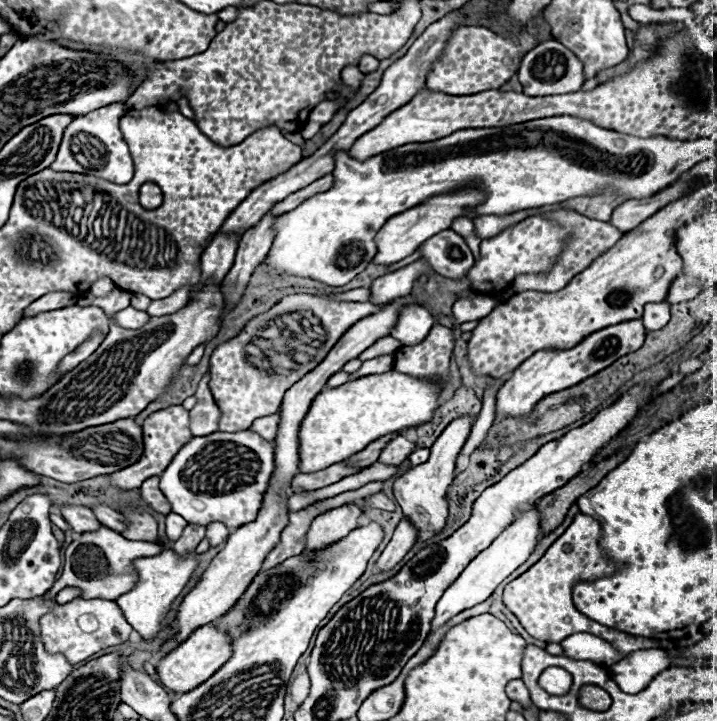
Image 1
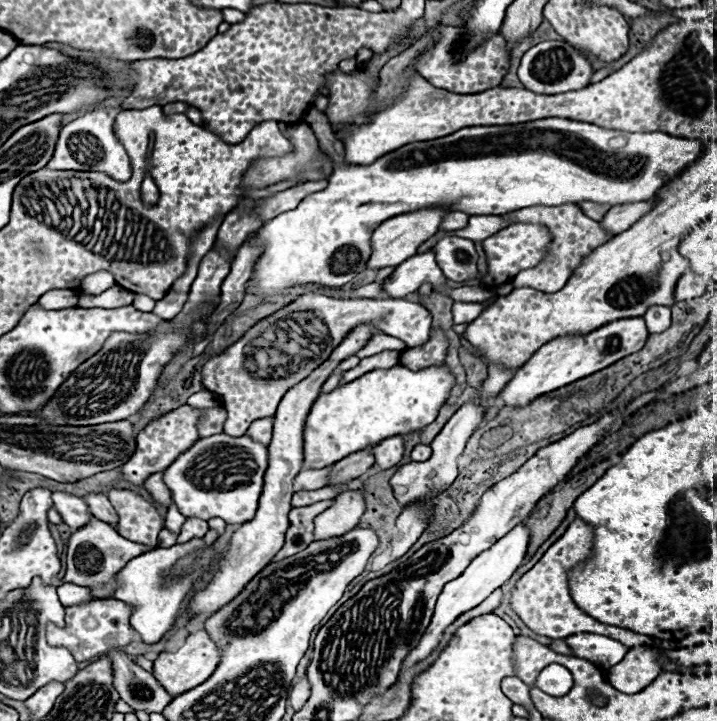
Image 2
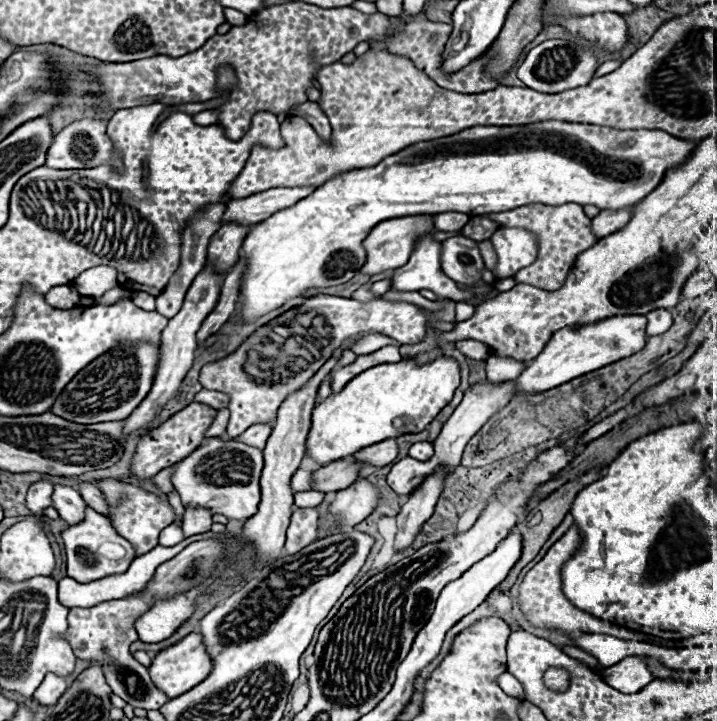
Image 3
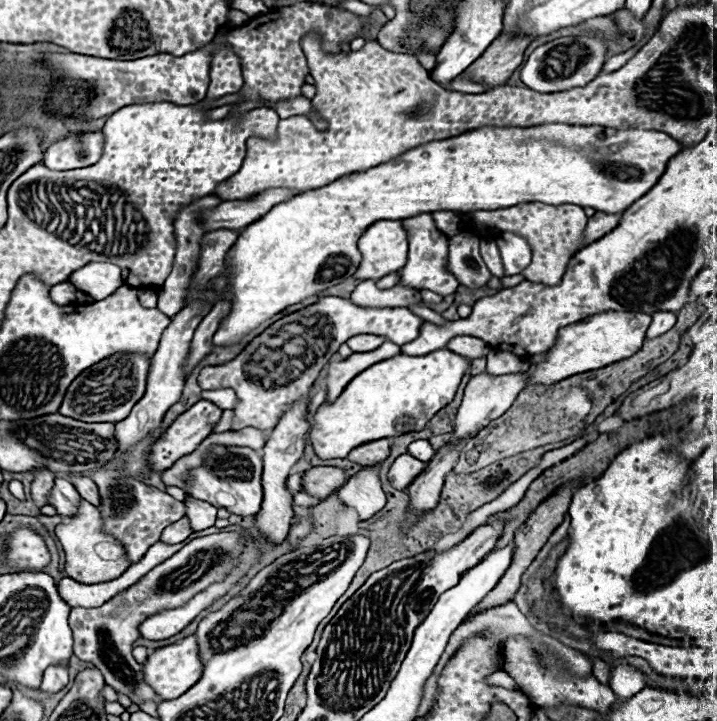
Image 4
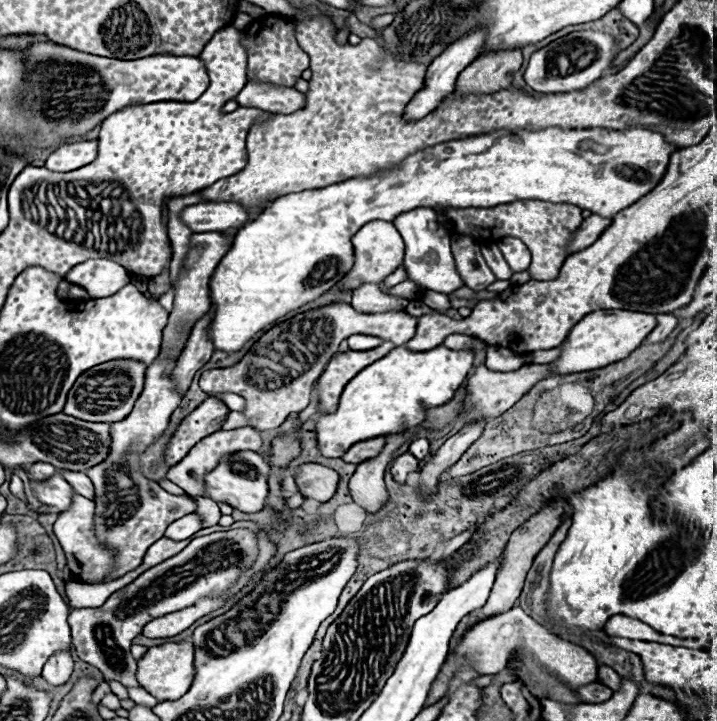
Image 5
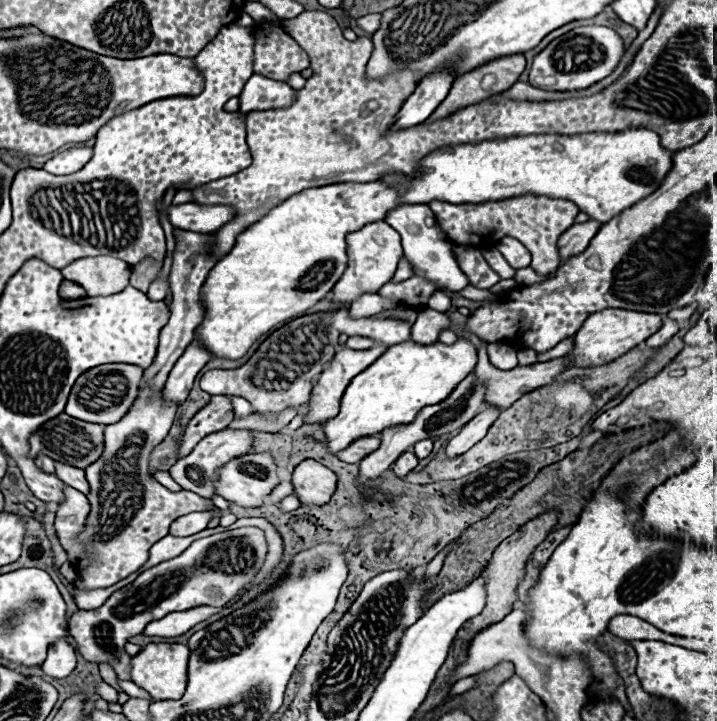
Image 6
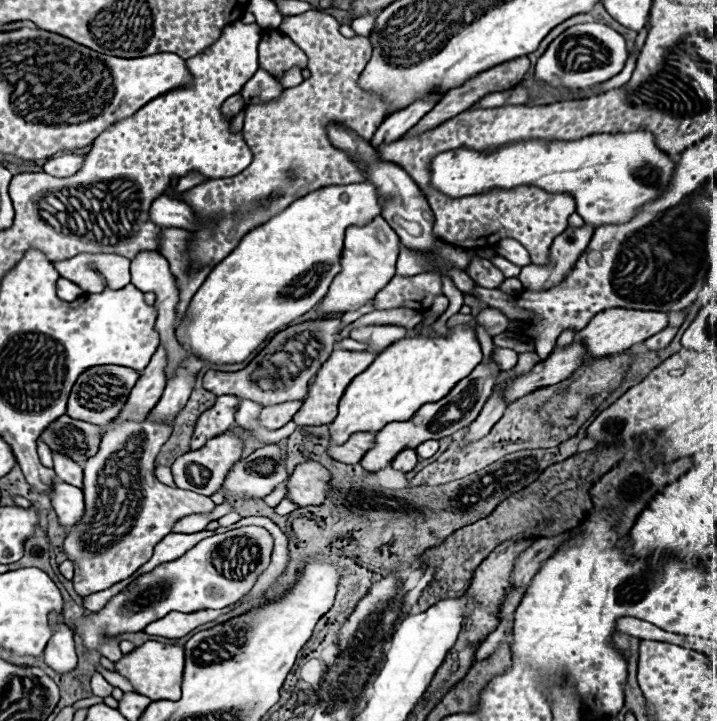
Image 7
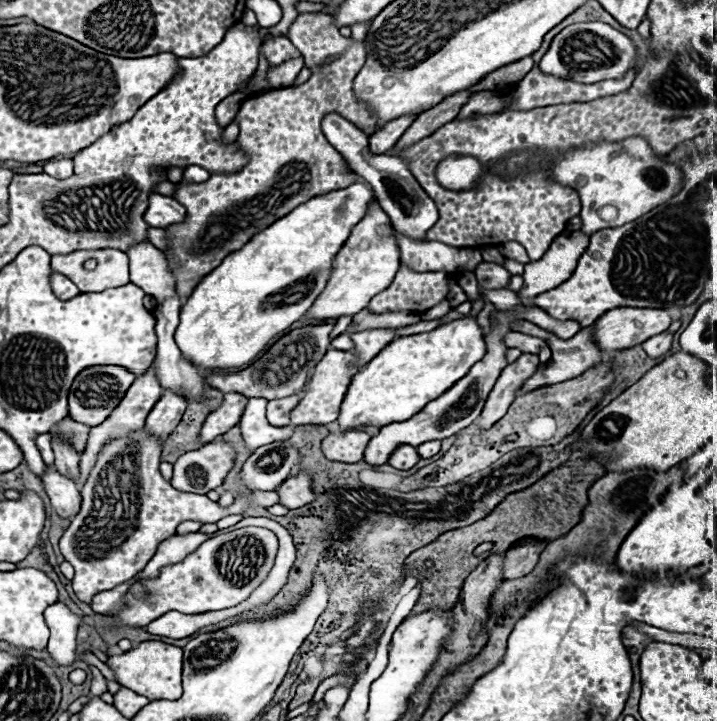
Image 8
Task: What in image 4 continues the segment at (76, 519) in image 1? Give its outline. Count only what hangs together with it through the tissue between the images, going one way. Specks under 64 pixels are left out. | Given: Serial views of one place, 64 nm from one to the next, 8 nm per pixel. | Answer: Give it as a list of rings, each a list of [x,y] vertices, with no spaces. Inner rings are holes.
[[[56,478],[48,500],[58,510],[60,516],[68,518],[68,516],[76,516],[76,508],[80,508],[82,498],[80,498],[80,494],[76,492],[76,488],[70,482],[66,482],[62,478]]]

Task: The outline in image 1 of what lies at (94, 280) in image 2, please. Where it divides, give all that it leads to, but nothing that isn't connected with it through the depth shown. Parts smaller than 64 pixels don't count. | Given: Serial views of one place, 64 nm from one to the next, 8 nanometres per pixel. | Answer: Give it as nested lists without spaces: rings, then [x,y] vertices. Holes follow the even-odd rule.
[[[102,278],[102,280],[98,280],[96,284],[92,284],[92,288],[90,288],[90,294],[92,296],[106,296],[110,290],[115,288],[115,284],[112,280],[106,280],[106,278]]]

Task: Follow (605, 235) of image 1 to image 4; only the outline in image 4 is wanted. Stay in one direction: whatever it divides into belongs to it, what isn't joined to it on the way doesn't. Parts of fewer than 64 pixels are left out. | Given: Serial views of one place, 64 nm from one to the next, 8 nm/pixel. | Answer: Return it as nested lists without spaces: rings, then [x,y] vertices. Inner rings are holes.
[[[526,202],[526,204],[502,208],[502,210],[466,212],[462,214],[462,220],[464,220],[464,226],[472,226],[472,220],[474,220],[474,226],[480,228],[486,236],[490,236],[490,230],[492,230],[492,238],[500,232],[516,232],[524,236],[532,246],[532,264],[528,266],[528,274],[522,274],[522,276],[524,280],[536,282],[536,284],[548,284],[548,286],[560,284],[566,272],[568,260],[576,254],[576,250],[582,250],[584,246],[588,246],[584,240],[584,228],[588,224],[588,218],[584,210],[576,204],[548,206],[542,202]]]

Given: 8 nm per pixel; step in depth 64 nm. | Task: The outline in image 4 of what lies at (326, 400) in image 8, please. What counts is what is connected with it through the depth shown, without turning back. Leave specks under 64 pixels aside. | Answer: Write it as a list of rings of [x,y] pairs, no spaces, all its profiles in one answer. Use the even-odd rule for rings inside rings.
[[[384,342],[380,348],[364,354],[352,354],[348,360],[342,362],[330,362],[328,364],[328,374],[326,374],[326,390],[328,390],[328,402],[334,402],[340,392],[348,386],[352,376],[360,374],[364,368],[370,364],[376,364],[380,360],[388,360],[388,356],[396,356],[400,352],[400,346],[392,342]]]

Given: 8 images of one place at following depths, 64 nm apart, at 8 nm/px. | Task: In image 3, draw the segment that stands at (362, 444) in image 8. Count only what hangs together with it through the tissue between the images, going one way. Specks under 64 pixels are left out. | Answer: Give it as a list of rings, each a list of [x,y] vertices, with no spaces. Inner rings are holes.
[[[388,438],[388,440],[382,440],[378,444],[372,444],[368,448],[362,448],[360,452],[354,454],[358,460],[366,462],[366,464],[372,464],[376,468],[384,468],[392,462],[396,462],[396,456],[398,456],[398,444],[396,444],[396,438]]]

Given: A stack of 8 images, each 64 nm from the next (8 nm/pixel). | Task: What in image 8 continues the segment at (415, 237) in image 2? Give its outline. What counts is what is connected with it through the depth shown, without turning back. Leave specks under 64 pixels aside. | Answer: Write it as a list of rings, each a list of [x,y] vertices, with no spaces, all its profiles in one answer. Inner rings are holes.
[[[372,202],[368,214],[352,228],[346,244],[336,256],[334,272],[328,280],[324,292],[316,298],[312,308],[308,310],[308,318],[312,320],[328,320],[340,318],[346,314],[358,314],[368,306],[368,302],[382,290],[390,286],[396,272],[400,268],[400,250],[396,234],[390,226],[388,216],[382,212],[378,202]]]

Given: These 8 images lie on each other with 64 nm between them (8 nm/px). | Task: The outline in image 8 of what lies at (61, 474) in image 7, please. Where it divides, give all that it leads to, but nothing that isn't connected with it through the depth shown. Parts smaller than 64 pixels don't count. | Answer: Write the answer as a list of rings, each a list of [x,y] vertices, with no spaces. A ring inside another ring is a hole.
[[[60,440],[52,442],[54,448],[54,466],[62,476],[68,476],[70,480],[78,482],[80,470],[78,470],[78,454],[72,450],[70,444],[64,444]]]

